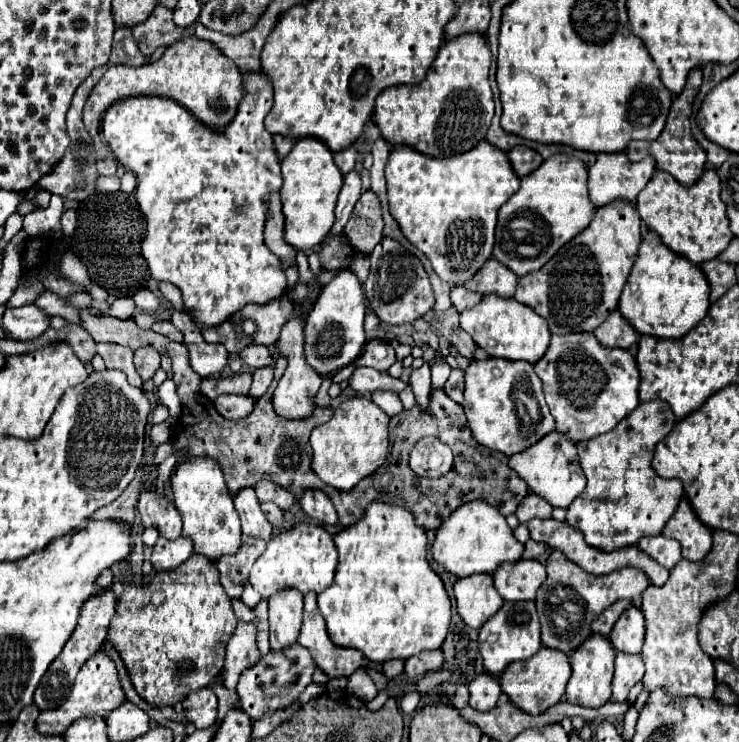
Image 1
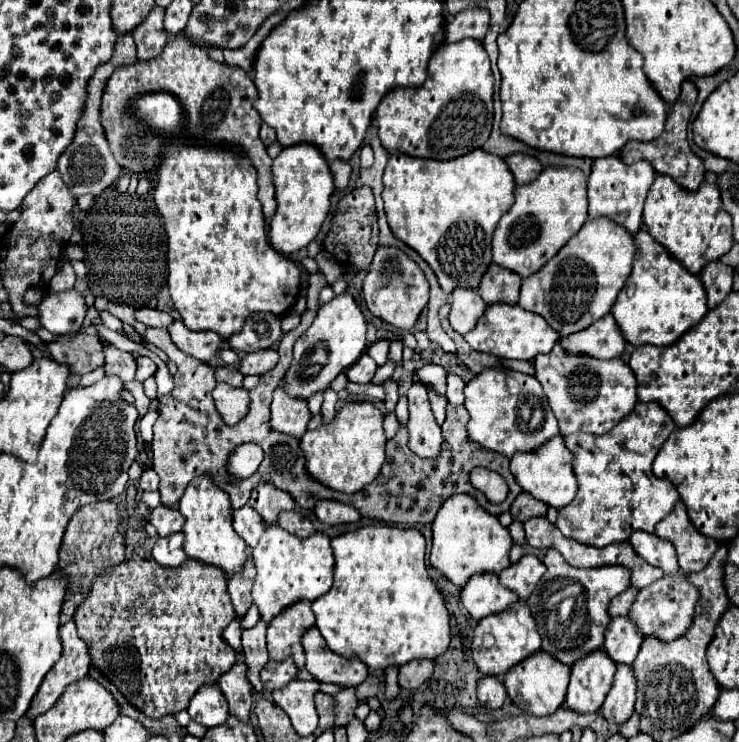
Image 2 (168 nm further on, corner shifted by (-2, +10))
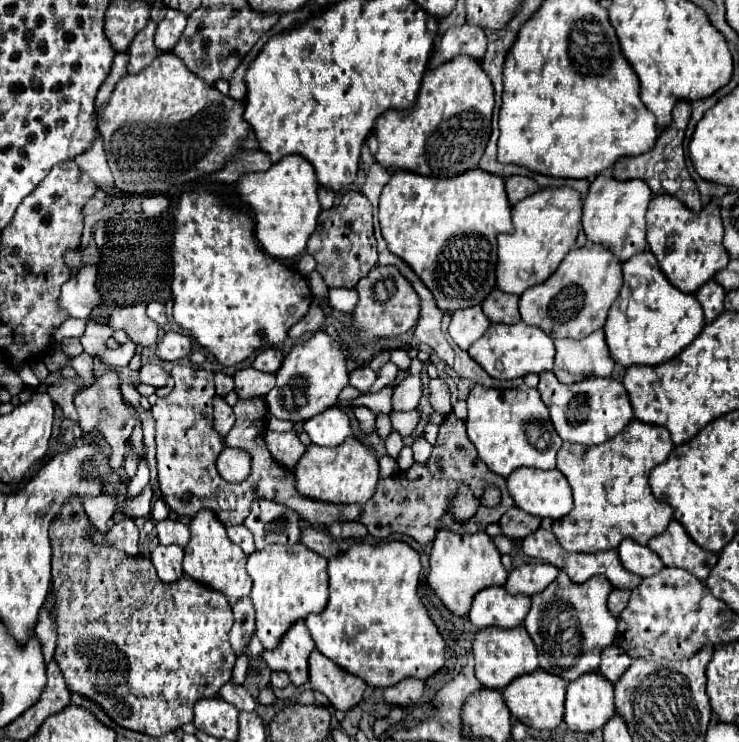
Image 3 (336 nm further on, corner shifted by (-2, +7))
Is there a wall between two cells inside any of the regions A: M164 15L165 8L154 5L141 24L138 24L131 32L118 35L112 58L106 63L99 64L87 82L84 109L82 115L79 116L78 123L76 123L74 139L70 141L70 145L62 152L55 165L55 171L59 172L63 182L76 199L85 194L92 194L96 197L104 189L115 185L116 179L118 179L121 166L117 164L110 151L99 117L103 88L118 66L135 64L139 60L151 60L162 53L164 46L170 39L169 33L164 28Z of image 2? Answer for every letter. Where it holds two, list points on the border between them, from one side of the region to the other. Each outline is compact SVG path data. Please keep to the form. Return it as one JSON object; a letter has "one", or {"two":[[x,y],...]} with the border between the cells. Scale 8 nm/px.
{"A":{"two":[[131,32],[136,46],[138,60]]}}

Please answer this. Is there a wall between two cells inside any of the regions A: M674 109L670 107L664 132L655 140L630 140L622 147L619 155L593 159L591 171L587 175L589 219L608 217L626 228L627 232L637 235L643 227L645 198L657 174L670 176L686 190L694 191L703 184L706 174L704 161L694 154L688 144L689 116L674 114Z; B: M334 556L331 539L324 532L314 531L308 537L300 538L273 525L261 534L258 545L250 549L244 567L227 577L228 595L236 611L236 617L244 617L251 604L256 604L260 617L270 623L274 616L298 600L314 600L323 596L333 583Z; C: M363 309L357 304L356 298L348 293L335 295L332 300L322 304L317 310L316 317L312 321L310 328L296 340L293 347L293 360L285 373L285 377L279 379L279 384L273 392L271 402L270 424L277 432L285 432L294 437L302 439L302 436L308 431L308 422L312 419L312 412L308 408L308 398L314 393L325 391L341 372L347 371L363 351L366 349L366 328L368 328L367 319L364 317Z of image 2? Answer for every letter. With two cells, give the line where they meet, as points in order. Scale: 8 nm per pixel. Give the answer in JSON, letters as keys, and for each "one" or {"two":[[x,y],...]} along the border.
{"A":{"two":[[619,155],[625,163],[632,163],[644,158],[657,173]]},"B":{"two":[[250,553],[256,570],[250,588],[253,603]]},"C":{"two":[[285,377],[285,387],[292,394],[306,399]]}}

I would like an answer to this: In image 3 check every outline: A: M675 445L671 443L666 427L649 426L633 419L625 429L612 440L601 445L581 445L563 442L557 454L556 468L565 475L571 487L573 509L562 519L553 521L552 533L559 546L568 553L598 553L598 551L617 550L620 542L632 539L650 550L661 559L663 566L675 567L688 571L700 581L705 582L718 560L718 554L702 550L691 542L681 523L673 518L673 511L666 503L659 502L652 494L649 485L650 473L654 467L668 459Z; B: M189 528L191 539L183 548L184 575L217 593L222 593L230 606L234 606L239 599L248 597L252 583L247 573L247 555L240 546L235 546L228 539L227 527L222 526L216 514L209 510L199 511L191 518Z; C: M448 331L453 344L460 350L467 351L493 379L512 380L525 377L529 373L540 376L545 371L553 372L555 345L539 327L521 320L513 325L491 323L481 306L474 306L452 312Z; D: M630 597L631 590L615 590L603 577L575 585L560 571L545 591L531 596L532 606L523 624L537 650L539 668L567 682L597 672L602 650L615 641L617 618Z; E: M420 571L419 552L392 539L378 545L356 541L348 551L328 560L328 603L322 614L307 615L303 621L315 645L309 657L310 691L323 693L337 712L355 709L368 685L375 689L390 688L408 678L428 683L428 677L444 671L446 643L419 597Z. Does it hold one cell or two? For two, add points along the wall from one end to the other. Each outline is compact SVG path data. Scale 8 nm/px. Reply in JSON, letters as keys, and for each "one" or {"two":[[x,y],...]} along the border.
{"A":{"two":[[672,517],[667,527],[660,534],[656,534],[647,543],[647,546]]},"B":"one","C":{"two":[[491,323],[479,338],[467,351]]},"D":{"two":[[612,588],[607,596],[606,604],[609,612],[617,617]]},"E":{"two":[[315,650],[335,662],[342,669],[358,676],[366,686]]}}

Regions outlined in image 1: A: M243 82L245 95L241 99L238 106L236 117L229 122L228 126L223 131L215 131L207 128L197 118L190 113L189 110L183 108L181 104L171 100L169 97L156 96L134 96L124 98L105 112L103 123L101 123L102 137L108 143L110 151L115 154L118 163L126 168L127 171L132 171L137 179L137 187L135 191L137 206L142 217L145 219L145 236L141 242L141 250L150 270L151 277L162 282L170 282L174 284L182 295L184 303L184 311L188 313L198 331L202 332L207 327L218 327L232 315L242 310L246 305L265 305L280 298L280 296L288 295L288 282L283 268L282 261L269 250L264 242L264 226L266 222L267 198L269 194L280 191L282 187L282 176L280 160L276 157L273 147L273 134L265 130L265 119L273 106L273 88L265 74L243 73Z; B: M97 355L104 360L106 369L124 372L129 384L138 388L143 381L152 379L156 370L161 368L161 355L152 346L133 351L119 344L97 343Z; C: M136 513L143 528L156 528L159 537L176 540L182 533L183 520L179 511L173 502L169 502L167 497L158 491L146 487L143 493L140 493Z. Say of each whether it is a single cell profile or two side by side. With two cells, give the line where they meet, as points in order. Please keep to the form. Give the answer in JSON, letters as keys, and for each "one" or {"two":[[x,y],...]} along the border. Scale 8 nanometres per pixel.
{"A":"one","B":{"two":[[134,351],[132,363],[143,380]]},"C":"one"}

